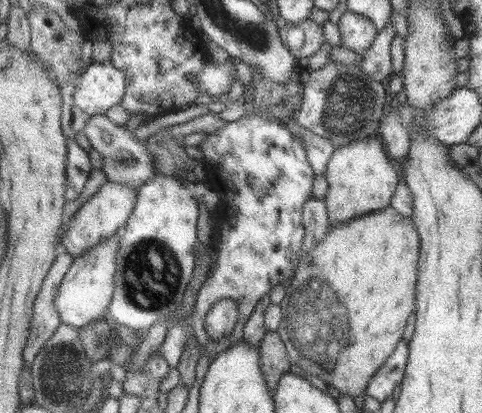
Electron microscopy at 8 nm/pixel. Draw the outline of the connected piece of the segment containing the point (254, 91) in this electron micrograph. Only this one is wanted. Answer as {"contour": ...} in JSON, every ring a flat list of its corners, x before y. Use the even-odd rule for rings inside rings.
{"contour":[[296,66,289,74,287,83,275,85,269,79,265,79,265,77,261,77,251,70,252,84,245,87,244,94,239,98,239,102,253,102,255,109,235,121,227,122,219,130,209,133,206,140,198,146,203,155,201,158,204,162,203,177,207,186,218,193,218,205,210,212,216,224,211,239,217,255,215,255,215,264,211,268,211,274,197,296,197,304,193,310,195,314,189,320,169,327,165,340,159,348,161,354,167,358,171,368,177,368,180,365,187,339,191,335,195,335,199,339,203,346,202,353,209,353,209,362,227,347,233,346,233,343,242,341,244,325,249,315,252,315,253,305,265,293,268,293,271,287,277,284,284,285,283,280,293,277,300,257,301,246,303,246,304,231,303,225,301,225,303,203,313,197,311,189,314,176,313,169,307,163,305,147,287,127,283,127,279,121,273,119,273,115,269,113,269,108,290,103,290,105,285,106,286,113,295,116,302,101,301,97,303,97,305,74,305,70],[292,97,298,99,299,102,291,103],[223,298,229,298,236,303,239,312,236,327,233,327,231,333,228,336,225,335,225,338,219,339,219,341,211,341,207,335,207,332,210,332,207,331,207,316,210,315,213,304]]}

